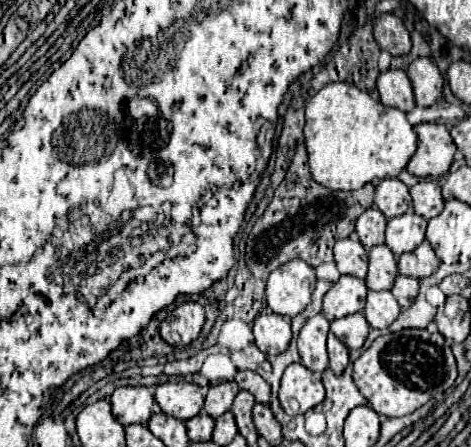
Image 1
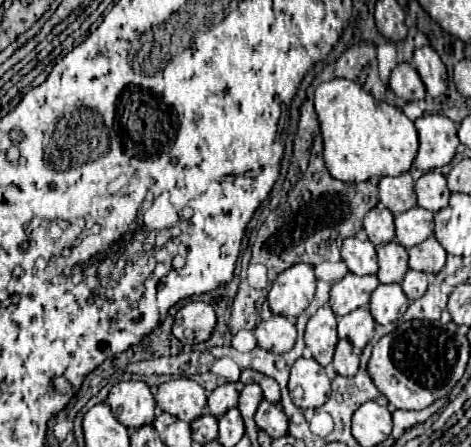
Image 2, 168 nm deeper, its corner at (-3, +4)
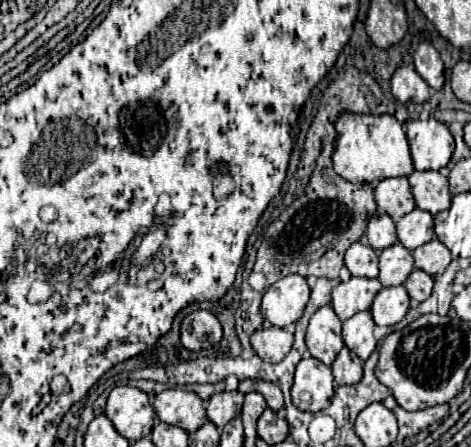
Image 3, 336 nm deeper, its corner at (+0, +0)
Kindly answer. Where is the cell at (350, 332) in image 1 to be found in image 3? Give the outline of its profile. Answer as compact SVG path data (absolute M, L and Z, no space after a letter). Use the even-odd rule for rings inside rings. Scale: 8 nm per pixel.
M369 311L355 313L351 319L343 321L343 341L363 361L373 353L377 345L373 339L373 327L375 323Z

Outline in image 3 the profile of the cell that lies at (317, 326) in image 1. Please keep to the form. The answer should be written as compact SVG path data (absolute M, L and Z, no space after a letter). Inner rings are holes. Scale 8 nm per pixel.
M331 305L317 309L309 321L305 343L309 353L325 363L327 367L335 361L339 349L345 345L341 339L341 319L335 315Z

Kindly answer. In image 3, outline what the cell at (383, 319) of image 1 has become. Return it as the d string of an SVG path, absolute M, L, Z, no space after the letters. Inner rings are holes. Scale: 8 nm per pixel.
M387 287L377 293L371 305L371 315L377 325L391 327L397 325L409 309L409 295L405 287Z

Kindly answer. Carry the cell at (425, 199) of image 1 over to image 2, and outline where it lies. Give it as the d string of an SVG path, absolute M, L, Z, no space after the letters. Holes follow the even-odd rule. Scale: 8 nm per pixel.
M440 171L424 173L416 183L414 191L418 195L418 205L428 211L440 211L448 205L450 191L446 187L446 177Z

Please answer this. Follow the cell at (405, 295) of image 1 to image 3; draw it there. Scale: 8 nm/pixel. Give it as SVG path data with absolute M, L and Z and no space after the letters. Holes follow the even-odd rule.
M413 269L413 273L403 283L403 287L407 289L407 293L409 293L411 299L425 301L431 295L431 289L433 289L433 277L427 275L427 273L423 273L421 269Z

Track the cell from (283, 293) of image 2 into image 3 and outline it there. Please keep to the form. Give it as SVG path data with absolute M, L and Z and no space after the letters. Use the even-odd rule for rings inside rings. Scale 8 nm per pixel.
M287 275L279 279L263 295L263 317L269 319L275 327L287 327L299 321L309 301L309 293L307 279L301 275Z

